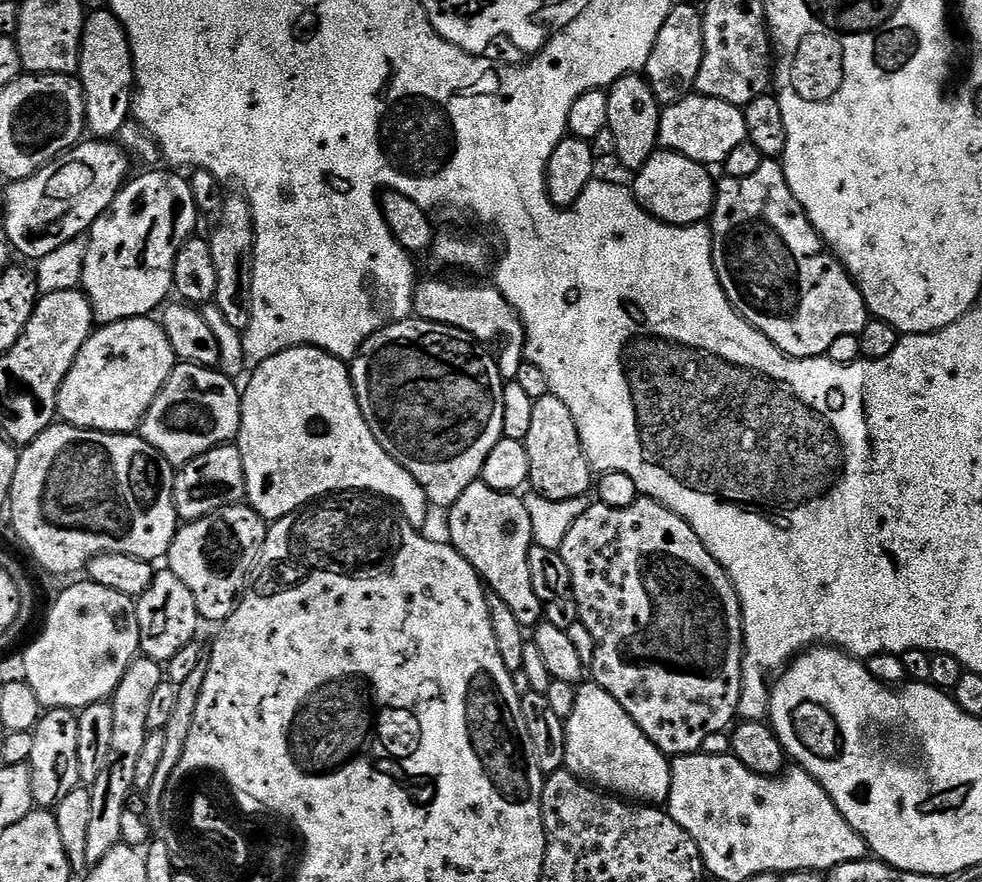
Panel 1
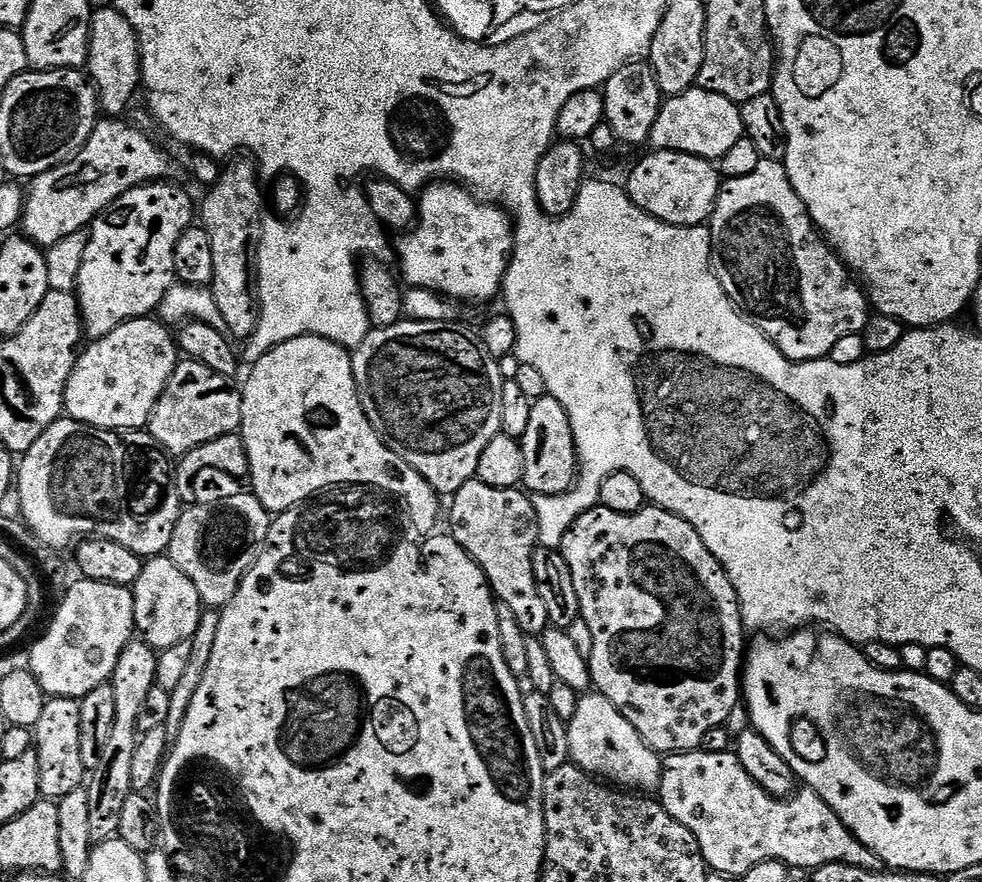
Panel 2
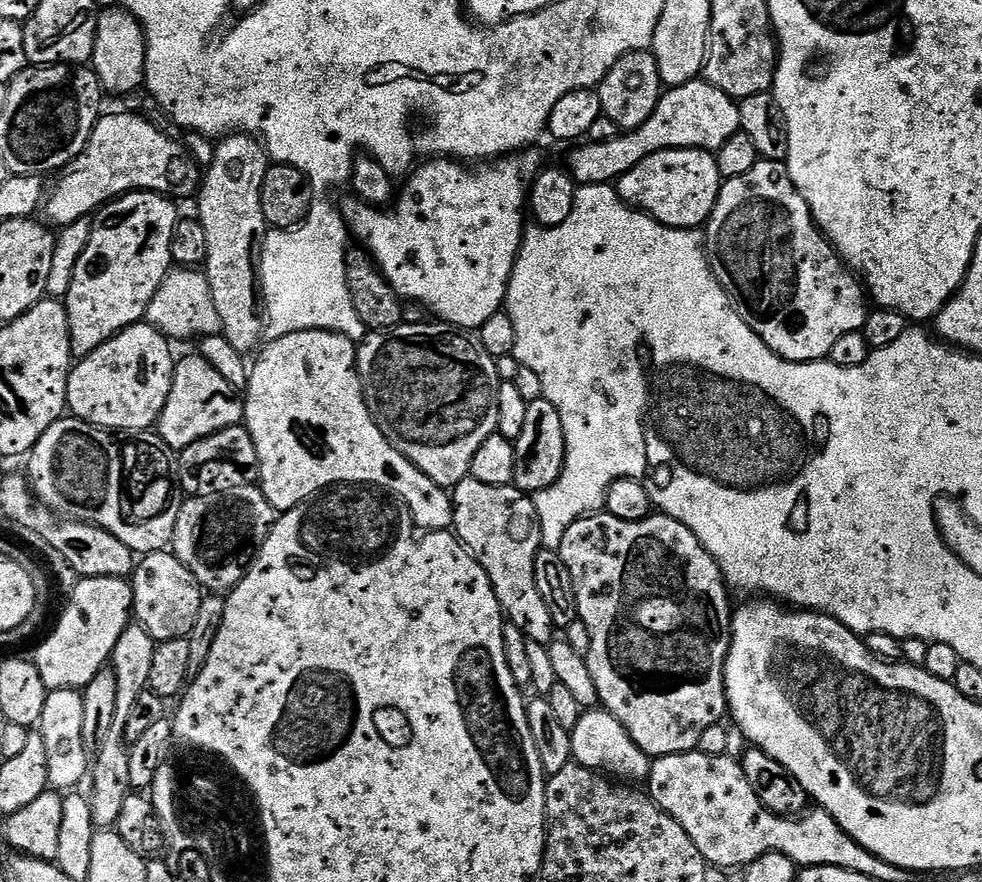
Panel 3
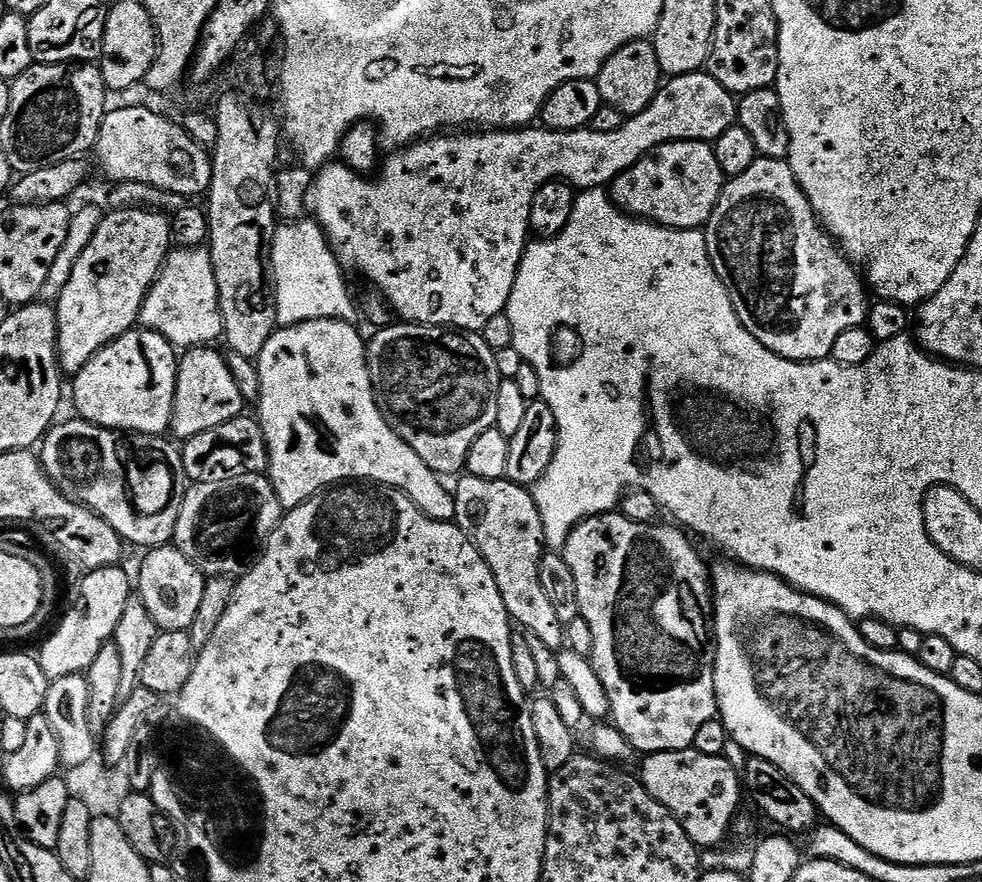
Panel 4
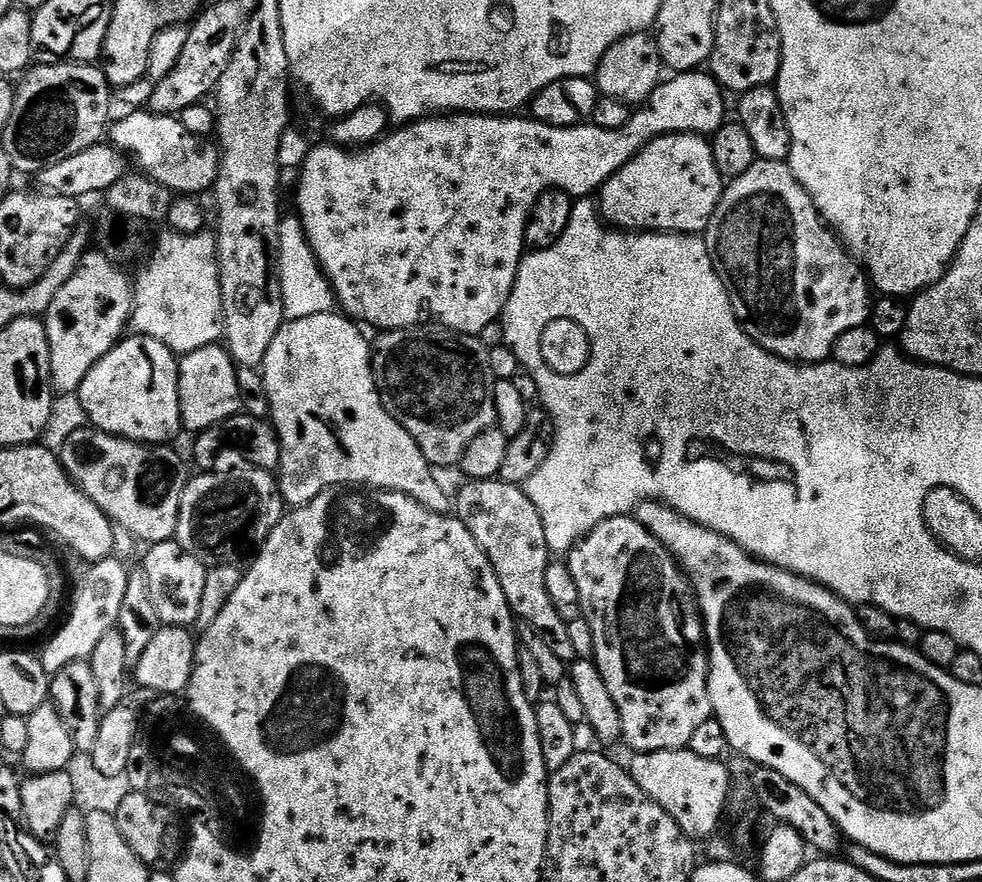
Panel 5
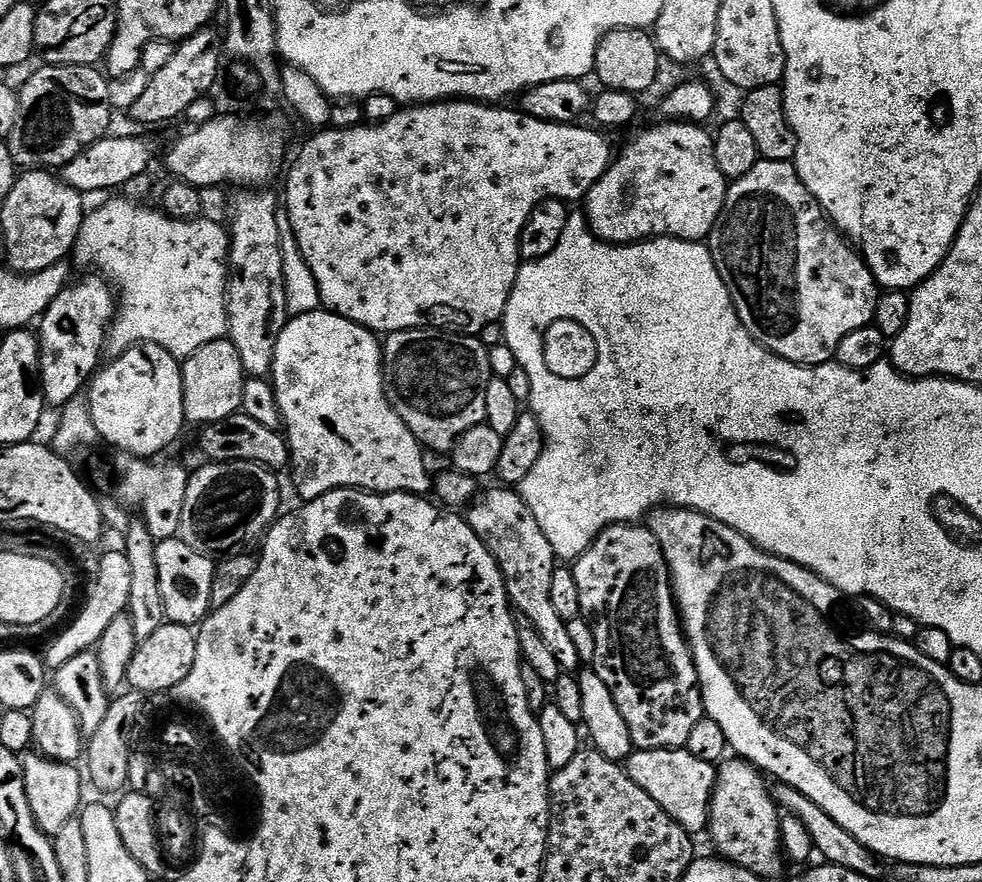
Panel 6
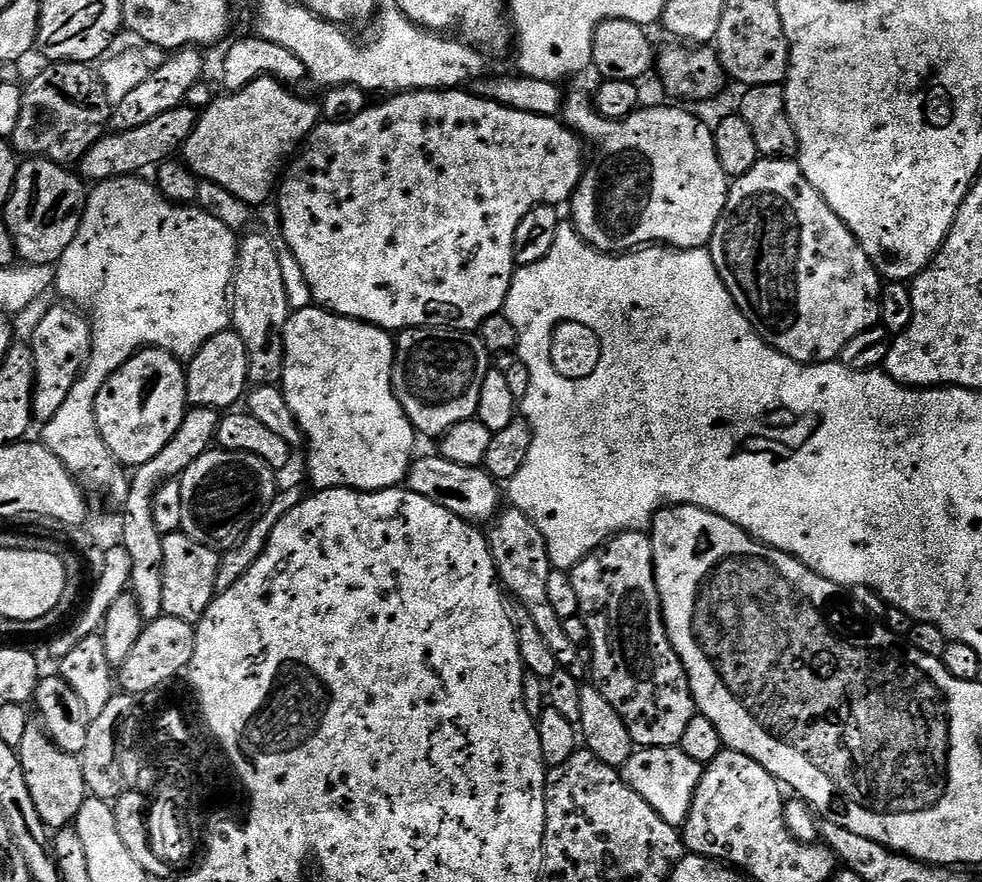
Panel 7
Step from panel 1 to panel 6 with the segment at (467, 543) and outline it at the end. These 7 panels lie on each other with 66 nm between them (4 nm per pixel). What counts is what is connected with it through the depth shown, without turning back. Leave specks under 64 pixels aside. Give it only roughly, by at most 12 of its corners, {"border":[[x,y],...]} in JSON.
{"border":[[481,491],[468,525],[561,673],[582,665],[550,603],[558,566],[519,491]]}

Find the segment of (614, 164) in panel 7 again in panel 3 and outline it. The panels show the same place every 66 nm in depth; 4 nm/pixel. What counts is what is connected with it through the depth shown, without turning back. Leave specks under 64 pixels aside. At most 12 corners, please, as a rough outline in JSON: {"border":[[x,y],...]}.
{"border":[[667,148],[615,181],[621,198],[671,228],[707,225],[715,155]]}

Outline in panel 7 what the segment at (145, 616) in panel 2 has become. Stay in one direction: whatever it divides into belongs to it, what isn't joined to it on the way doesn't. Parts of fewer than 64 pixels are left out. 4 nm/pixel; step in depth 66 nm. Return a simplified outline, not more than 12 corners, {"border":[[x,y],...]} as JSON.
{"border":[[185,532],[162,542],[164,615],[195,625],[221,553]]}

